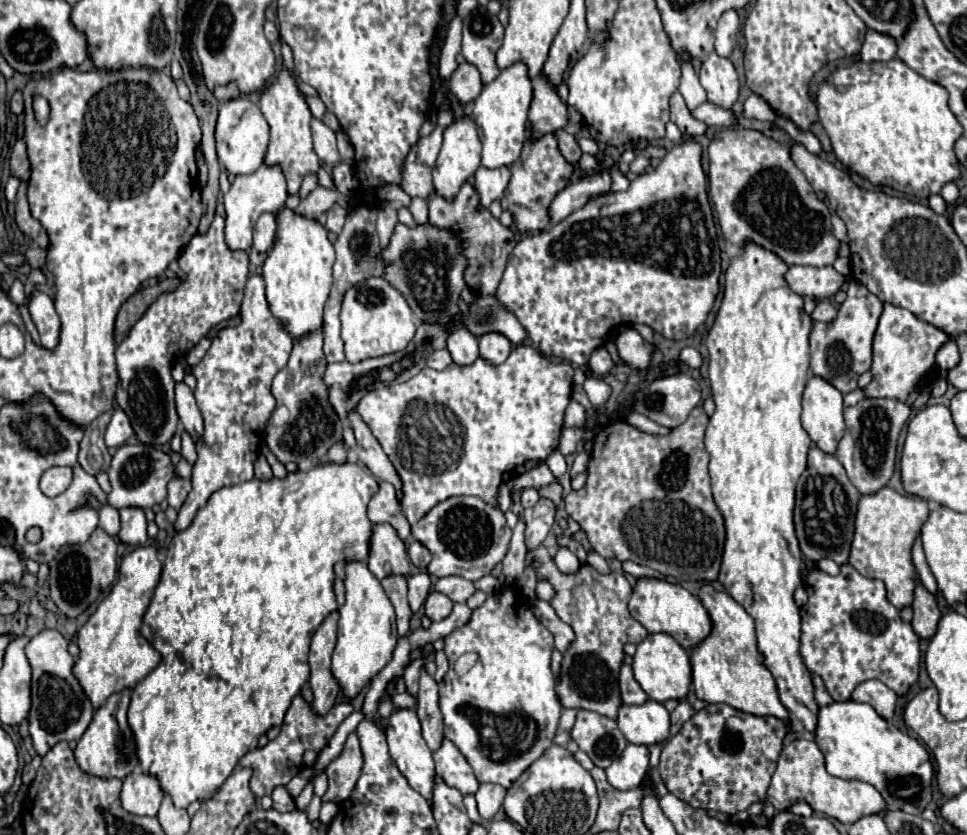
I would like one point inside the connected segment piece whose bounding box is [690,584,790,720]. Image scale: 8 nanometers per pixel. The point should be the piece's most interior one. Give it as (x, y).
(727, 667)

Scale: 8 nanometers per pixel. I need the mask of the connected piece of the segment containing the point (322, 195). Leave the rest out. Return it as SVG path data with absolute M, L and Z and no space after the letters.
M318 186L314 192L308 194L306 200L300 202L300 206L294 210L296 214L304 216L304 218L320 218L332 204L336 202L336 190L328 190L328 188L322 188Z

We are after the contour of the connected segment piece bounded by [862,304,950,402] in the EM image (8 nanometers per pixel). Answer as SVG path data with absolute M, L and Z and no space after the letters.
M884 304L876 334L874 334L874 358L872 358L872 382L862 388L866 398L894 398L900 402L906 402L910 392L924 384L928 378L932 378L936 370L934 356L938 348L950 340L942 330L918 320L912 312Z

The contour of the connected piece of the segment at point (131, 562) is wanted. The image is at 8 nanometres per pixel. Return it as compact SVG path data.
M138 546L120 564L120 576L112 592L98 604L96 612L78 632L80 656L74 664L74 676L80 680L86 696L94 708L100 708L106 698L124 688L134 688L148 672L152 672L162 656L152 644L140 634L142 616L150 604L154 588L158 586L162 562L152 546Z

